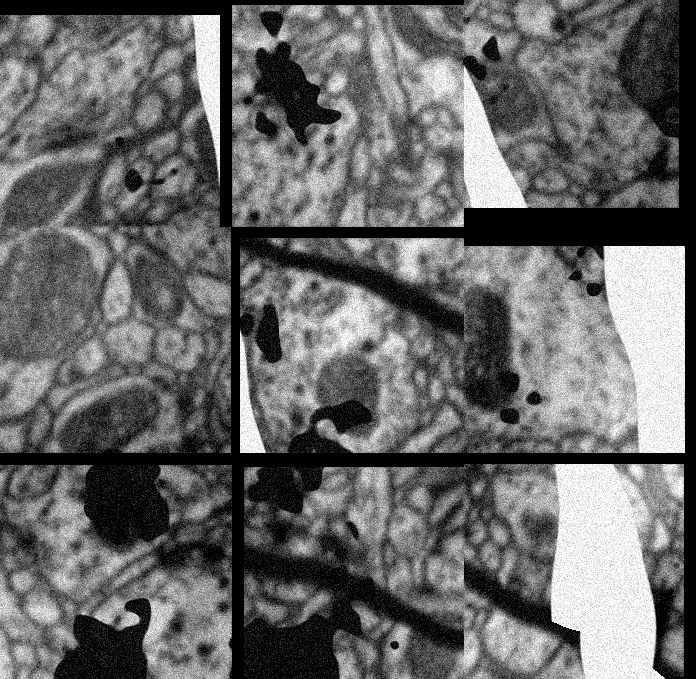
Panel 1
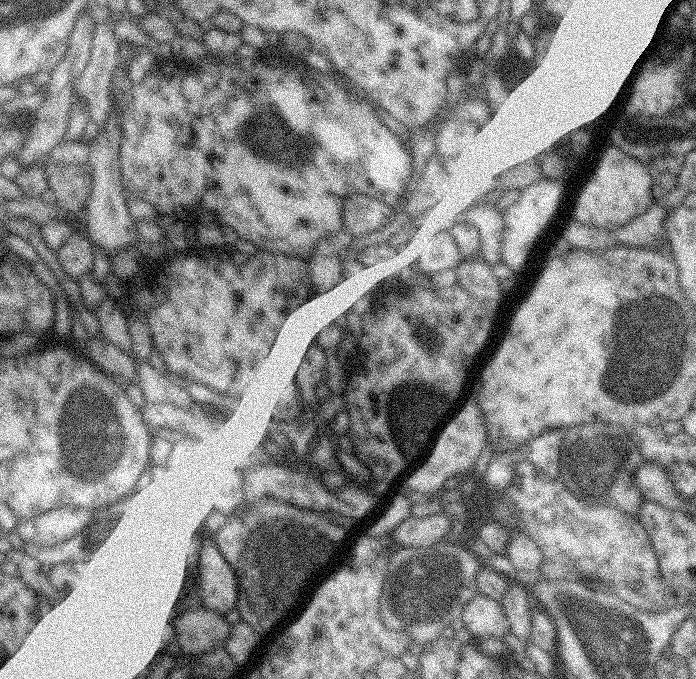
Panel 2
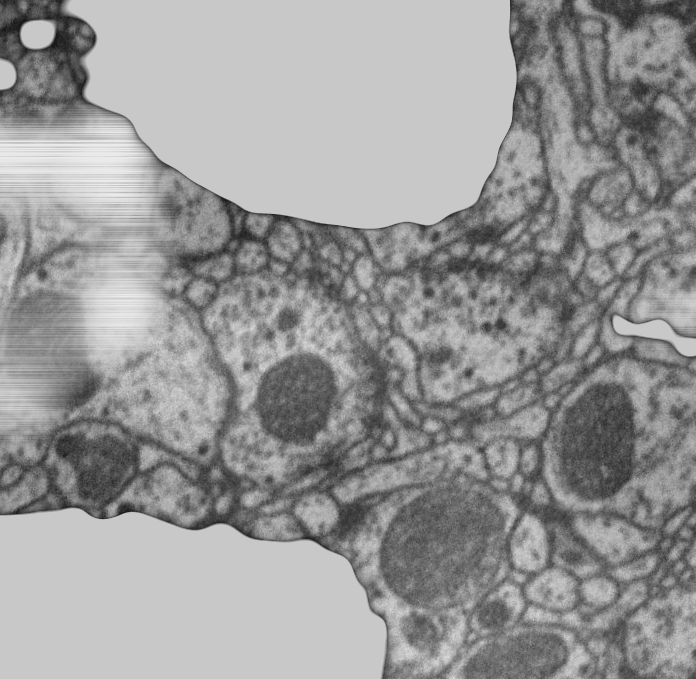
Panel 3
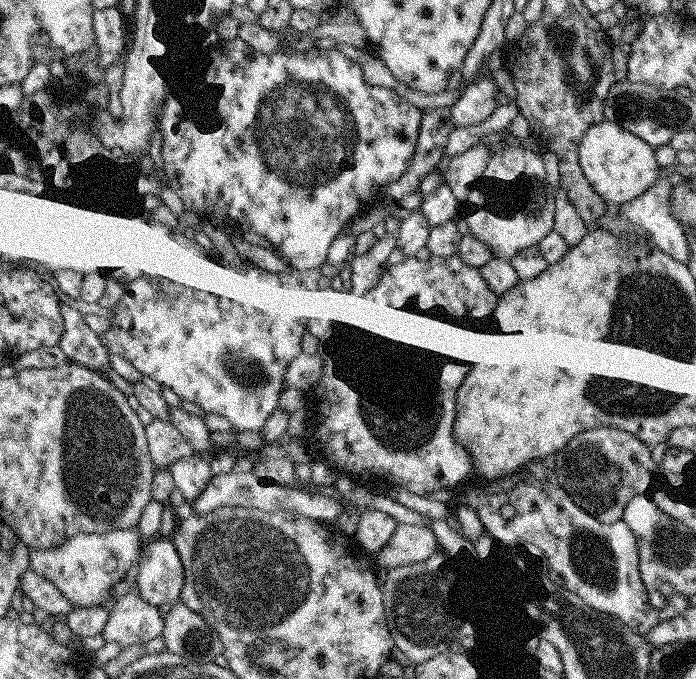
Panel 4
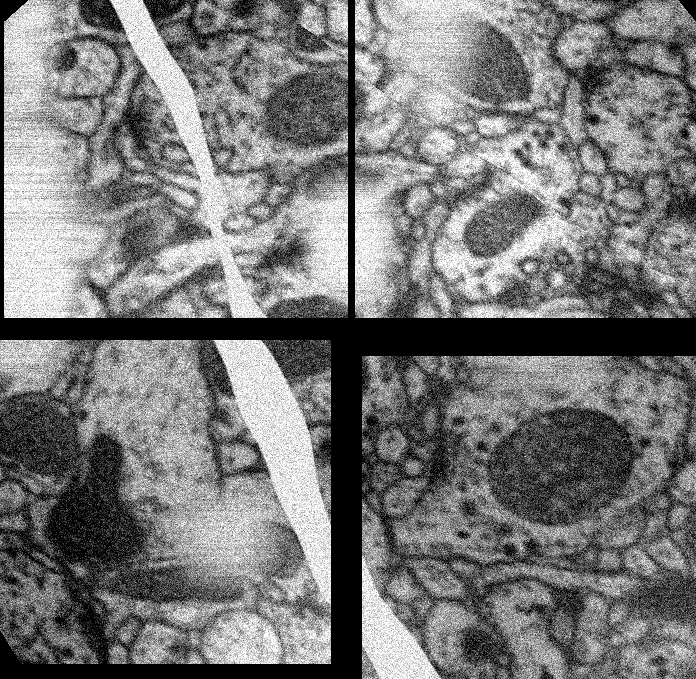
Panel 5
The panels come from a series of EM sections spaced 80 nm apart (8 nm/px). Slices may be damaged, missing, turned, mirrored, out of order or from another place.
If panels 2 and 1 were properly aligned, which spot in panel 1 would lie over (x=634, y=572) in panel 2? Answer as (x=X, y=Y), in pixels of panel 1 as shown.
(x=44, y=122)

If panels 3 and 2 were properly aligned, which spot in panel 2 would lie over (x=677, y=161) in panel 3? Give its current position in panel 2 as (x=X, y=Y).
(x=0, y=146)

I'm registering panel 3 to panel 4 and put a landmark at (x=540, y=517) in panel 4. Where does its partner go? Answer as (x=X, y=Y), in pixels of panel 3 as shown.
(x=153, y=506)

